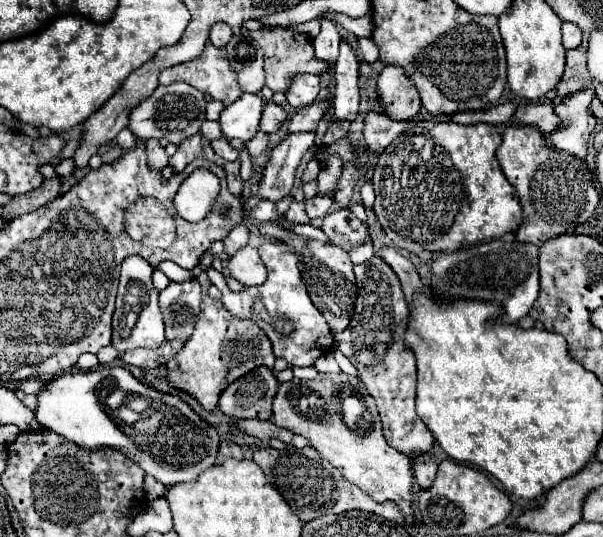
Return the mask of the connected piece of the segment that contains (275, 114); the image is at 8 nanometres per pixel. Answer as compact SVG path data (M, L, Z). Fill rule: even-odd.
M270 101L264 107L264 115L260 119L260 129L264 133L276 133L286 119L288 119L288 113L284 111L284 107L280 107L280 105L276 105L276 103Z

